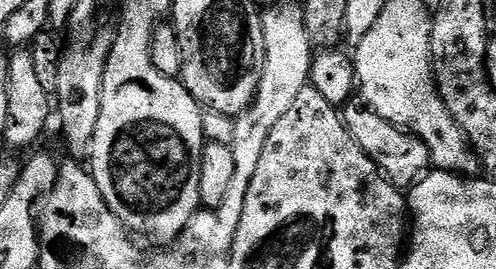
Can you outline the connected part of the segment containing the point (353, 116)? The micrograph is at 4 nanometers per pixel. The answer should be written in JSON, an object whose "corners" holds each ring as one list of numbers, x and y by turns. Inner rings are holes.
{"corners":[[349,102,344,105,345,128,363,146,363,150,379,166,379,170,393,185,402,190,408,190,430,171,431,161,427,146,412,132,404,131,397,125,387,122,382,116,368,106,362,106,357,102]]}

